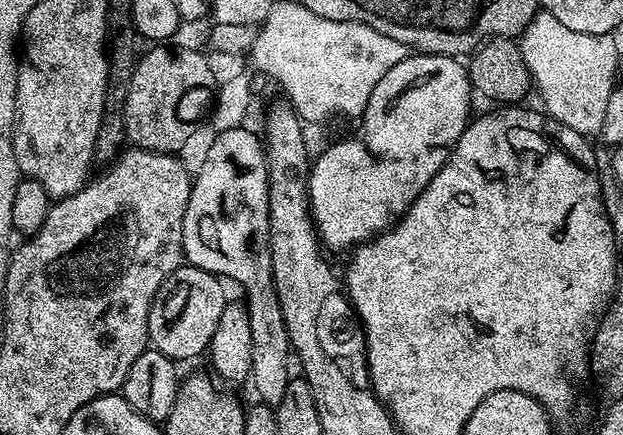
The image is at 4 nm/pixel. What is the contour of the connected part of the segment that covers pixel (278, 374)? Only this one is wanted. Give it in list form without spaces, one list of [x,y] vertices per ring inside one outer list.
[[[239,125],[220,131],[216,135],[217,139],[210,144],[197,174],[195,170],[193,187],[183,216],[183,258],[188,265],[197,266],[200,270],[216,274],[225,280],[230,278],[245,289],[243,305],[251,320],[251,368],[248,381],[253,382],[253,390],[261,397],[258,399],[264,405],[276,408],[279,400],[283,400],[283,392],[287,392],[291,377],[291,347],[283,320],[283,308],[279,308],[279,300],[273,287],[273,265],[269,247],[269,166],[265,162],[265,147],[258,135],[256,138],[251,131],[245,129],[244,125]]]

